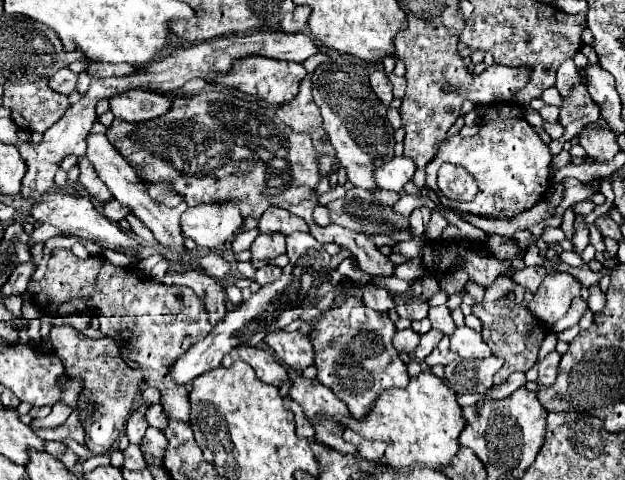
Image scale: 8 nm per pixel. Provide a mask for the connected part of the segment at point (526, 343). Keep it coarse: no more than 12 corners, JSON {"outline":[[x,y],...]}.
{"outline":[[482,301],[472,312],[504,365],[494,385],[536,363],[548,329],[514,301]]}

